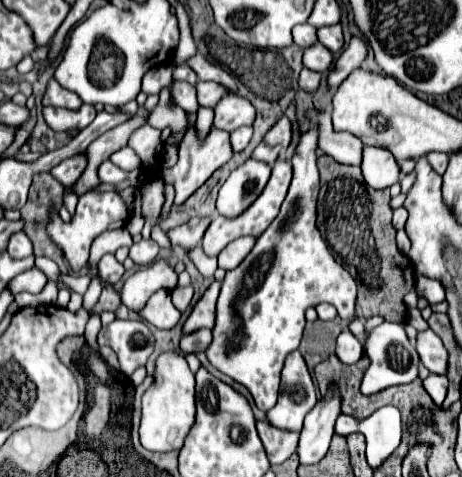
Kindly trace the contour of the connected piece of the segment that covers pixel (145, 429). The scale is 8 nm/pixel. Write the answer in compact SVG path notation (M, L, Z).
M164 352L156 358L154 364L154 382L142 396L142 424L140 424L140 442L152 452L170 452L180 450L186 432L194 424L194 374L190 372L184 354Z

